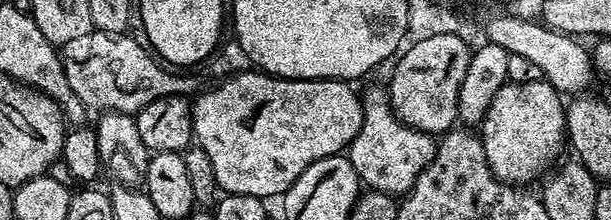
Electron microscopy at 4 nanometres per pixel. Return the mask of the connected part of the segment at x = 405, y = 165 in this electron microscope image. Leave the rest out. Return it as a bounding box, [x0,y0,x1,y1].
[347,99,438,198]

